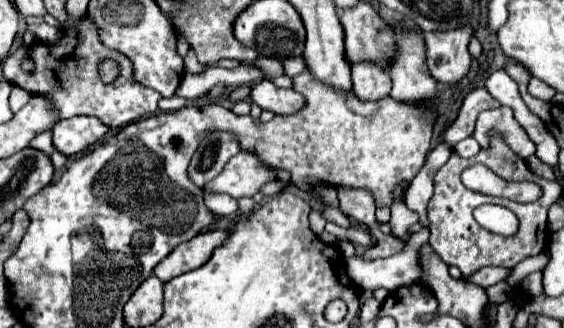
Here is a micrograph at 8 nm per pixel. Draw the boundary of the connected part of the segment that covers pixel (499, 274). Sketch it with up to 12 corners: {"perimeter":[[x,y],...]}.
{"perimeter":[[484,267],[464,277],[480,287],[490,287],[508,277],[508,269]]}

